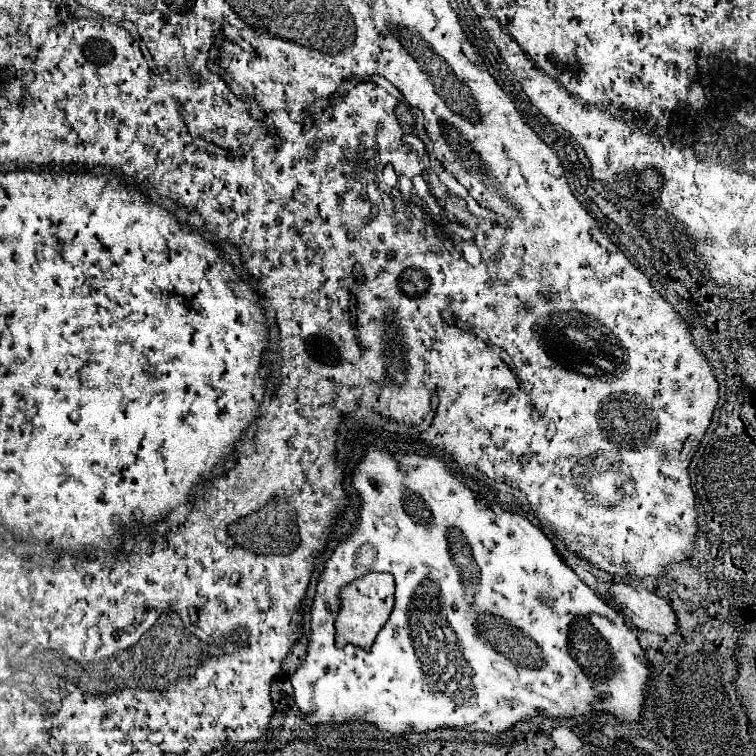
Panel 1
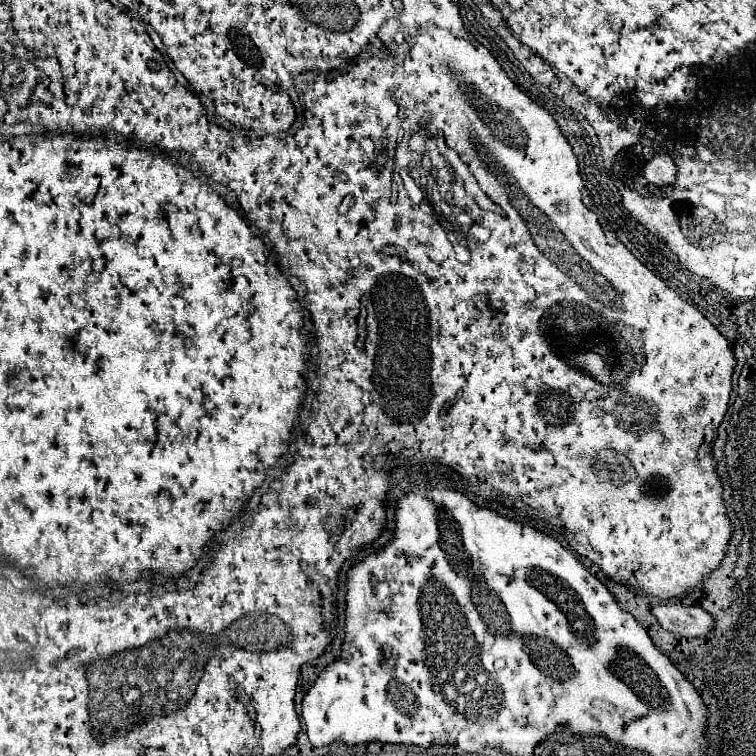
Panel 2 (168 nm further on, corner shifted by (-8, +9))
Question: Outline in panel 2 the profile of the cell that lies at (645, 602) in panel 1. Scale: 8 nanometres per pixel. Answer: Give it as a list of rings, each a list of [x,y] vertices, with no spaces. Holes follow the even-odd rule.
[[[655,603],[651,613],[657,617],[663,629],[681,637],[705,637],[715,629],[715,619],[701,607],[687,607],[681,603]]]

